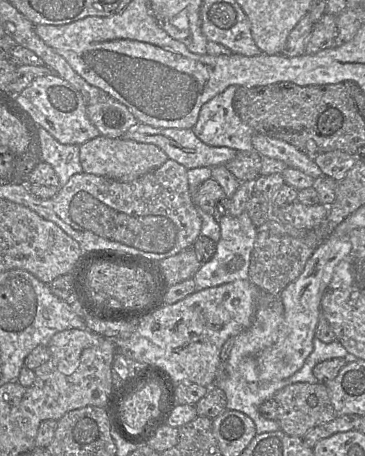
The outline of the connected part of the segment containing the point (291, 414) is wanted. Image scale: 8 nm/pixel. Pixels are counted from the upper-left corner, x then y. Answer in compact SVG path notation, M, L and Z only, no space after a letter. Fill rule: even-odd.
M294 383L277 391L273 399L278 404L277 422L280 430L289 436L303 438L310 429L328 423L337 417L324 383Z

